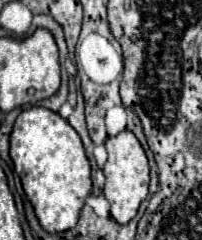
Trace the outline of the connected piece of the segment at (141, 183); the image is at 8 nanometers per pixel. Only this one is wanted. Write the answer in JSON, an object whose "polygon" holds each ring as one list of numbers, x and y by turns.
{"polygon":[[123,130,117,136,109,136,105,148,107,148,107,162,103,166,103,174,107,180,105,180,103,194,111,202,111,218,119,224,127,224,137,214,139,204,147,196,147,188,149,188,147,156,131,130]]}

